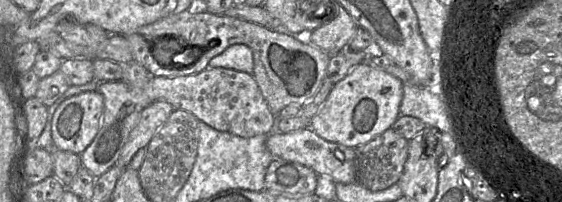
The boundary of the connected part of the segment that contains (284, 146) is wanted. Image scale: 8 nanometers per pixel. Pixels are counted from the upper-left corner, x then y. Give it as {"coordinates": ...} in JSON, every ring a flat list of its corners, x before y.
{"coordinates":[[310,127,291,133,270,133,267,135,266,147,273,158,298,162,312,168,317,174,329,175,335,182,352,183,357,180,355,148,327,141]]}

